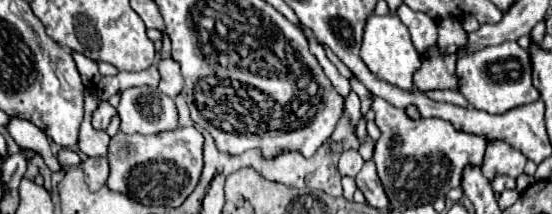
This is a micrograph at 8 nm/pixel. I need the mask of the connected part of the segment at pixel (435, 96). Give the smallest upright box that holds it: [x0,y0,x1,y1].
[423,90,467,106]

